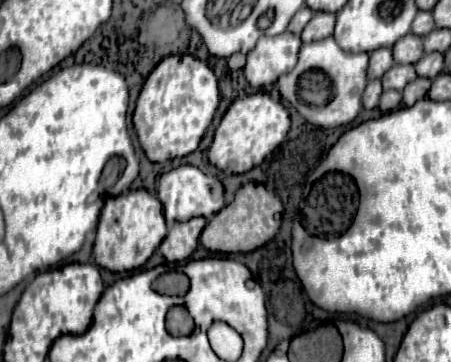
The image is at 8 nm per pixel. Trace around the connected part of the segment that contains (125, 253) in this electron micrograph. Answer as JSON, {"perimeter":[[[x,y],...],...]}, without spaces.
{"perimeter":[[[138,189],[128,195],[108,197],[100,213],[92,253],[100,267],[114,273],[124,273],[142,267],[164,237],[166,237],[166,223],[158,197],[150,195],[146,189]]]}

